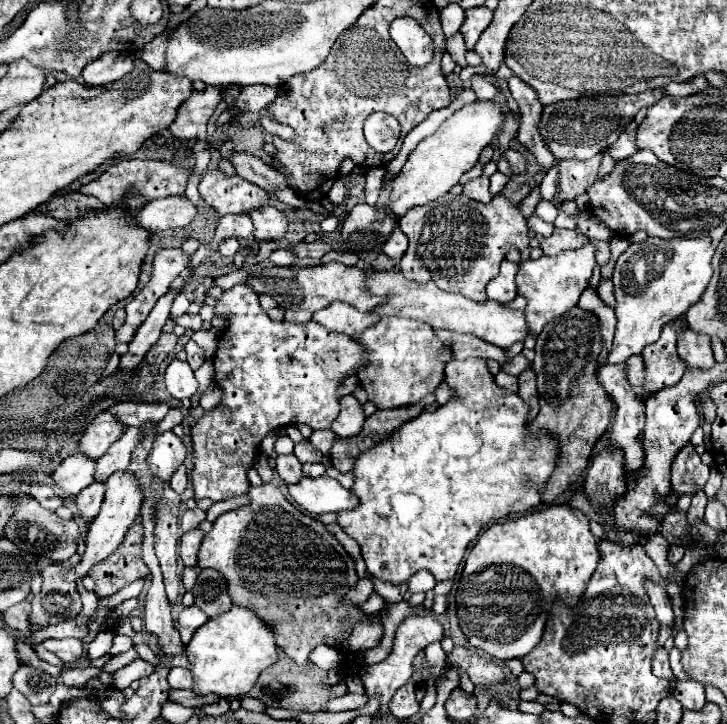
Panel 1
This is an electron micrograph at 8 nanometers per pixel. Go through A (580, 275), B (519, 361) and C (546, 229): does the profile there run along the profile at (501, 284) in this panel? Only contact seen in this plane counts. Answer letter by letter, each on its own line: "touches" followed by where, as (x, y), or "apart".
A: touches (515, 280)
B: apart
C: apart

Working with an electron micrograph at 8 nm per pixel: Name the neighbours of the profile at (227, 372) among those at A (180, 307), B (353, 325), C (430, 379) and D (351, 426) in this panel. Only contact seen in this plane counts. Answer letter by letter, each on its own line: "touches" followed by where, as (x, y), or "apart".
A: apart
B: touches (331, 331)
C: touches (366, 355)
D: touches (337, 416)

